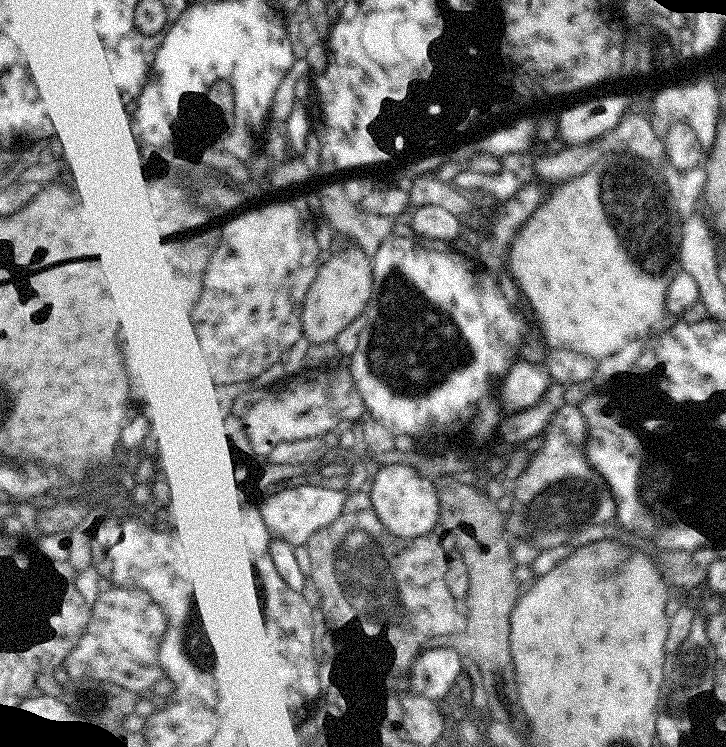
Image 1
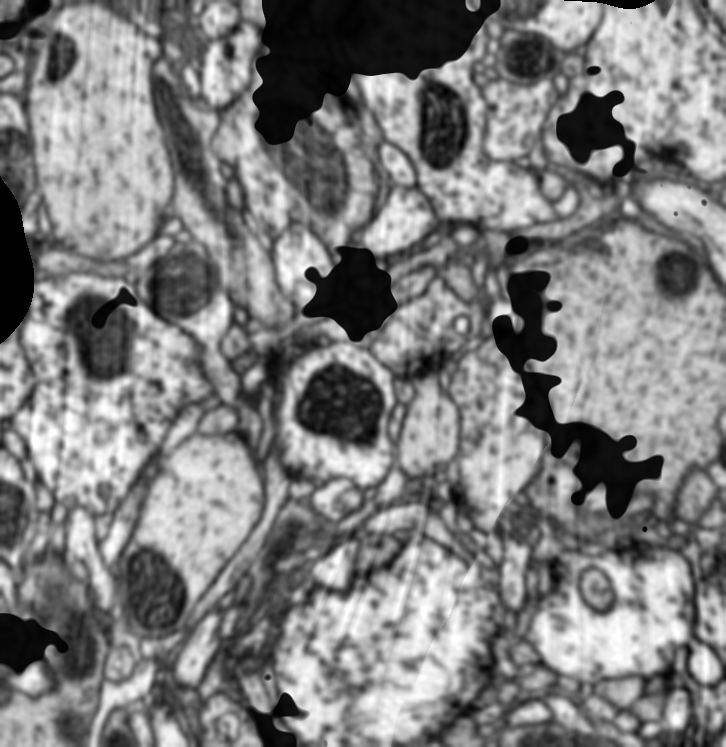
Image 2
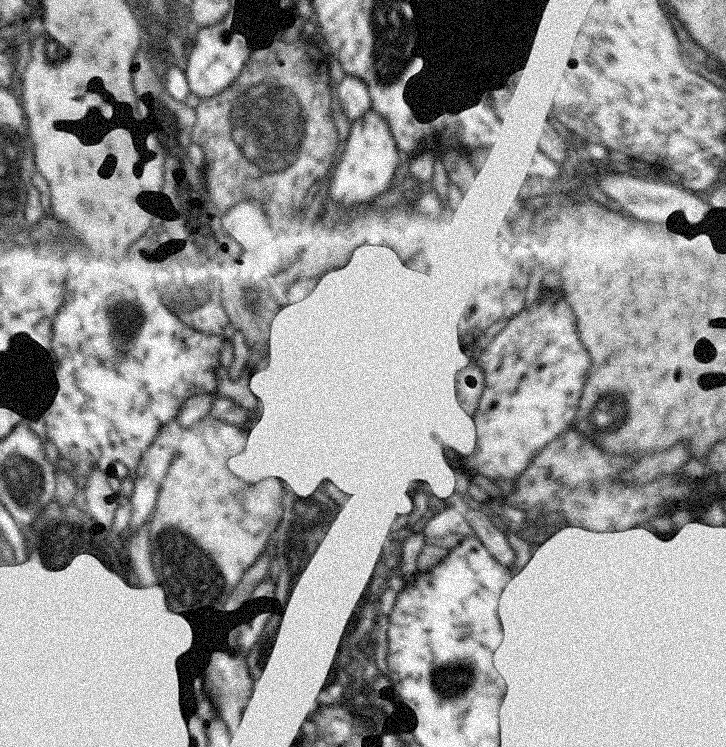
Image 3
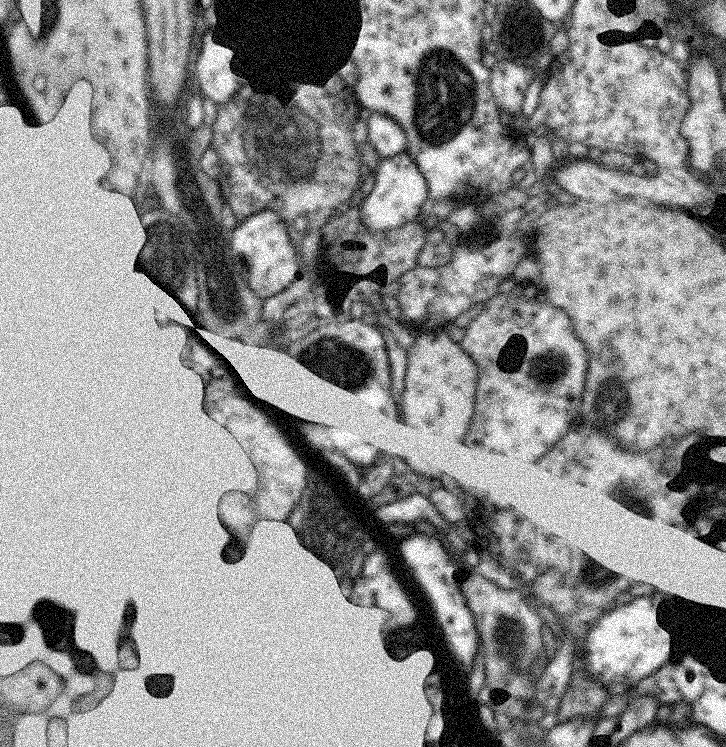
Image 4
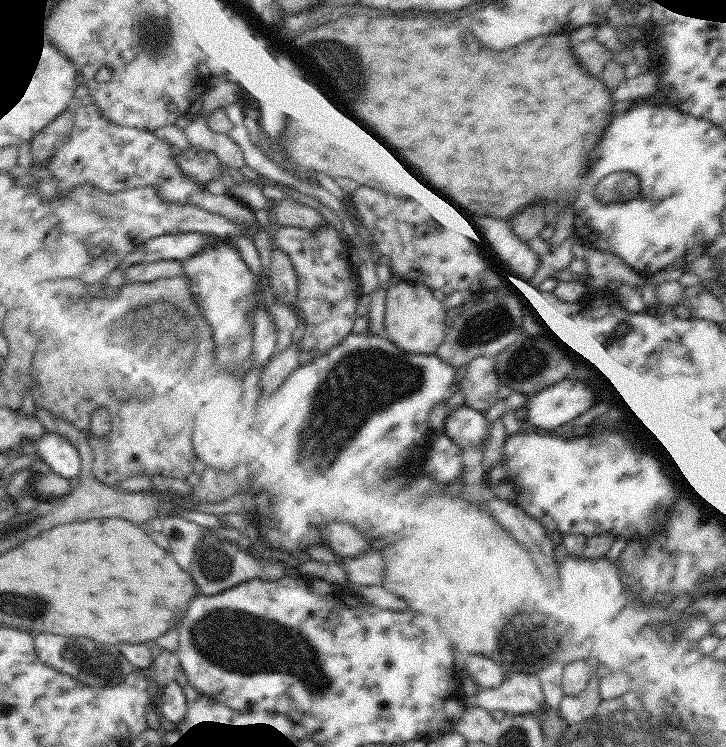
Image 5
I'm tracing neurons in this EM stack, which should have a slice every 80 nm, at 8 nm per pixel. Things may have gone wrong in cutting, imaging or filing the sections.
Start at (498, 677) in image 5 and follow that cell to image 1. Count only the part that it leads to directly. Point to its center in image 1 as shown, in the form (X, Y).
(682, 293)

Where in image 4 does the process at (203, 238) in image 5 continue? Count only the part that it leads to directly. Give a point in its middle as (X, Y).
(384, 132)

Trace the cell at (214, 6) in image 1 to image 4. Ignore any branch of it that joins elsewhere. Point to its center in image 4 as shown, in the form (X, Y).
(631, 642)

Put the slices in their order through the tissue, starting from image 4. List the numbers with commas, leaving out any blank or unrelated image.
4, 3, 2, 1, 5

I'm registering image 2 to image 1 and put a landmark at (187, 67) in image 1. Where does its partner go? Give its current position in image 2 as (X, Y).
(643, 618)

